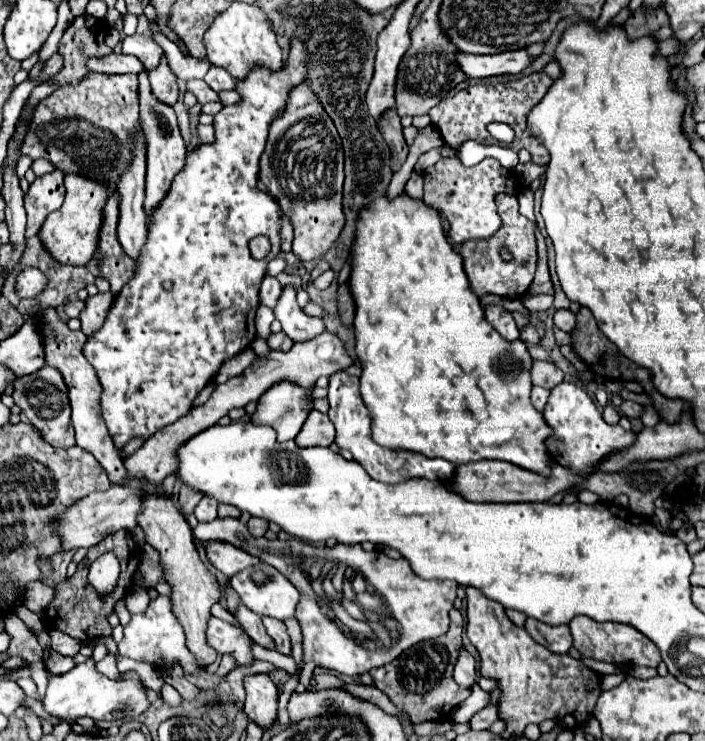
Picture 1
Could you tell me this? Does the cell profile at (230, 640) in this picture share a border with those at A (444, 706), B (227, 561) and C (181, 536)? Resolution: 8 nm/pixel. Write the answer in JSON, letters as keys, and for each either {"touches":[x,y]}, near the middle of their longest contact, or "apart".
{"A":"apart","B":"apart","C":{"touches":[206,636]}}

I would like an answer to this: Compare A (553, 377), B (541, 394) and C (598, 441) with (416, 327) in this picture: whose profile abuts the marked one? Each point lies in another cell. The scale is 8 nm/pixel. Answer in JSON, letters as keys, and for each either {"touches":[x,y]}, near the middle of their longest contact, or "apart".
{"A":{"touches":[530,374]},"B":{"touches":[532,402]},"C":{"touches":[548,436]}}

